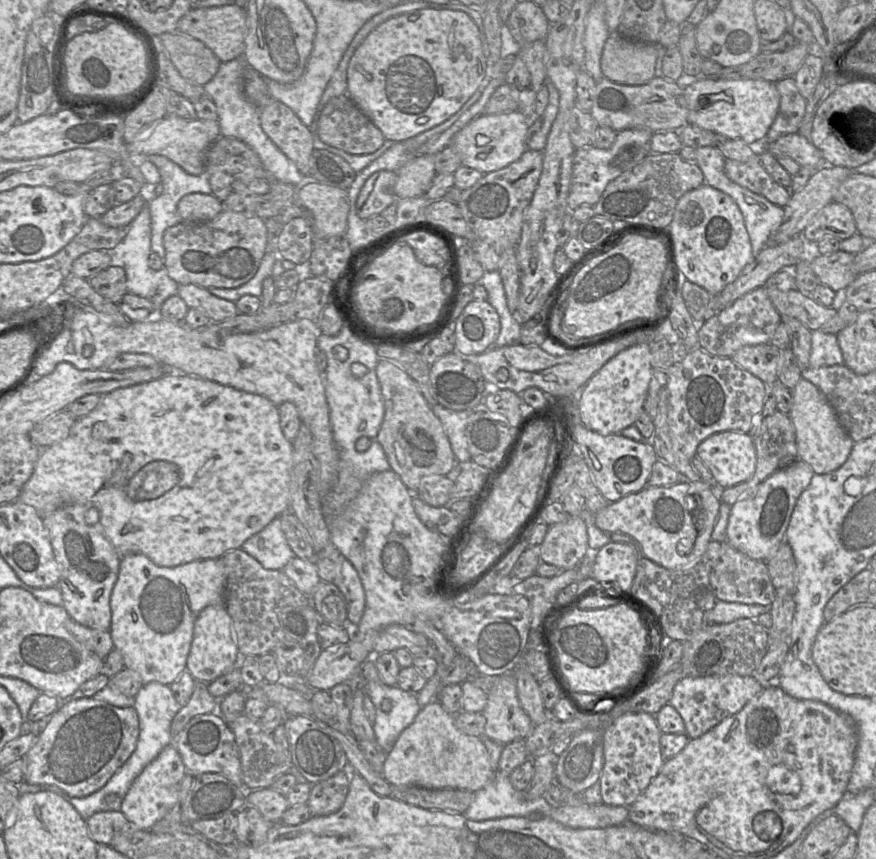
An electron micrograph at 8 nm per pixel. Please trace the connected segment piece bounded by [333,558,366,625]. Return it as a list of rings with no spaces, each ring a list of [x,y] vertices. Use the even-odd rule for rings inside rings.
[[[346,558],[343,559],[340,572],[333,584],[345,597],[348,622],[358,625],[365,610],[366,596],[358,572]]]

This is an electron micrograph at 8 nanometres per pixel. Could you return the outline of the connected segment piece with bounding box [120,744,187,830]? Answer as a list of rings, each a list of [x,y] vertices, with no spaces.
[[[173,744],[166,746],[135,778],[122,799],[120,811],[135,828],[151,829],[177,801],[181,783],[186,773],[181,756]]]

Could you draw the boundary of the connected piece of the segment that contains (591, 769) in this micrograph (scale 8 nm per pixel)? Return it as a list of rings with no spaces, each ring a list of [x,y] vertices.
[[[585,729],[573,736],[569,746],[558,757],[556,781],[579,795],[600,781],[603,767],[603,730]]]

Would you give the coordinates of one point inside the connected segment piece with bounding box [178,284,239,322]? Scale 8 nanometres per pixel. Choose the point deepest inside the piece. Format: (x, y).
(217, 309)

